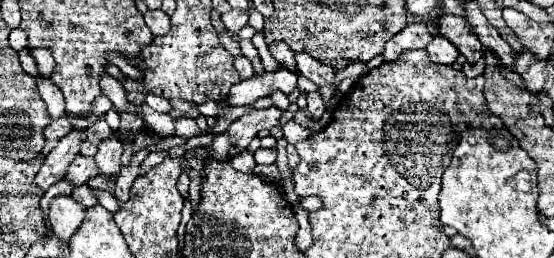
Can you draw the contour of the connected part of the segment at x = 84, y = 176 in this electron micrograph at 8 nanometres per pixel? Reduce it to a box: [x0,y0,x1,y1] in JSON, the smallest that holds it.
[66,154,100,186]

